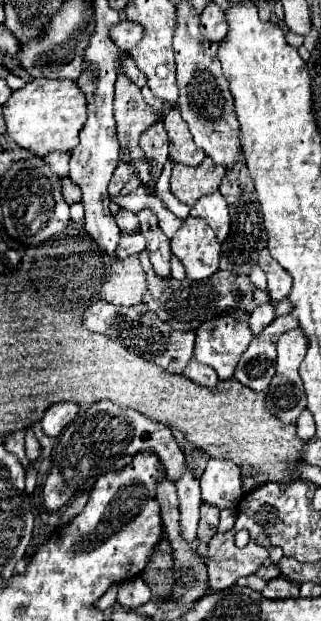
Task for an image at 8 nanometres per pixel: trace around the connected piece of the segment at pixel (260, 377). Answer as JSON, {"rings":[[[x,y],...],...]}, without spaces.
{"rings":[[[276,317],[260,335],[252,339],[250,347],[236,365],[234,379],[254,391],[264,391],[276,373],[276,341],[282,333],[294,327],[298,327],[294,317]]]}

